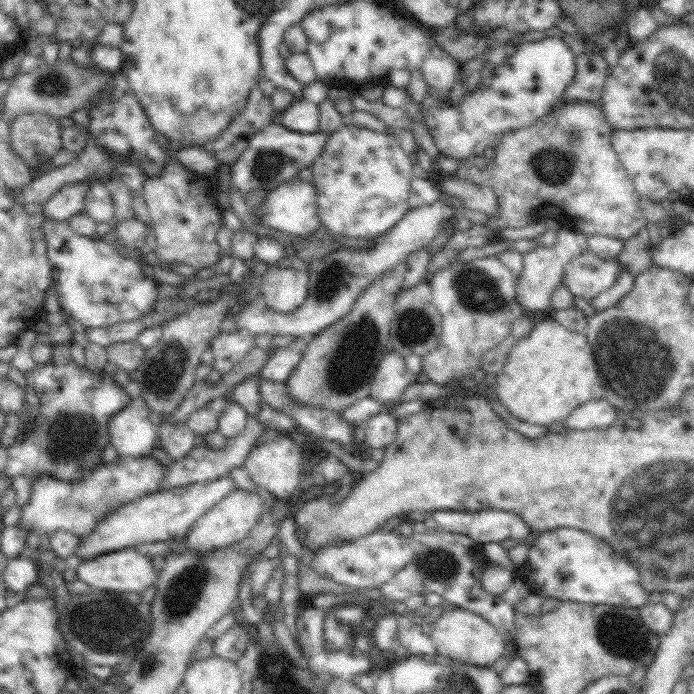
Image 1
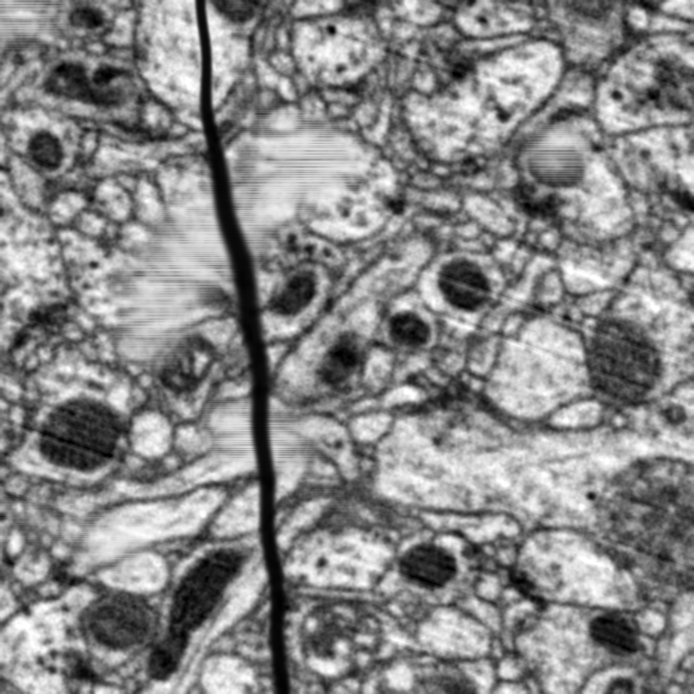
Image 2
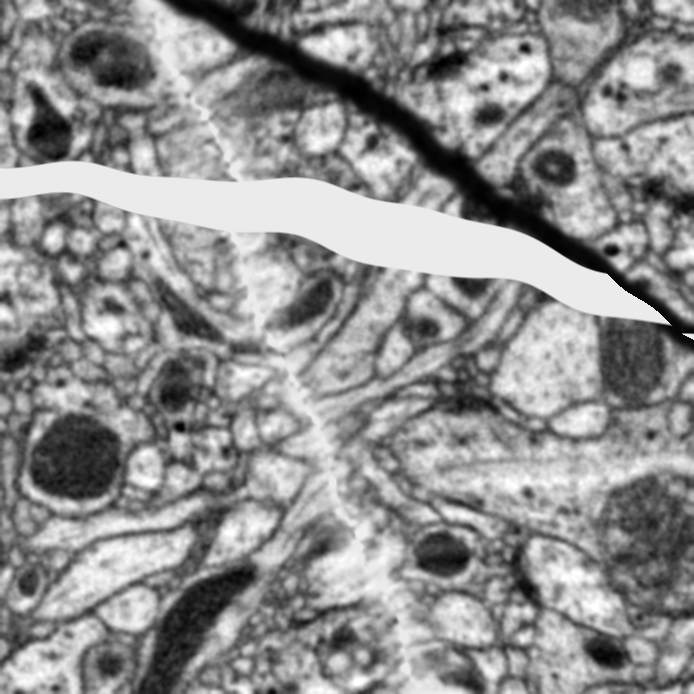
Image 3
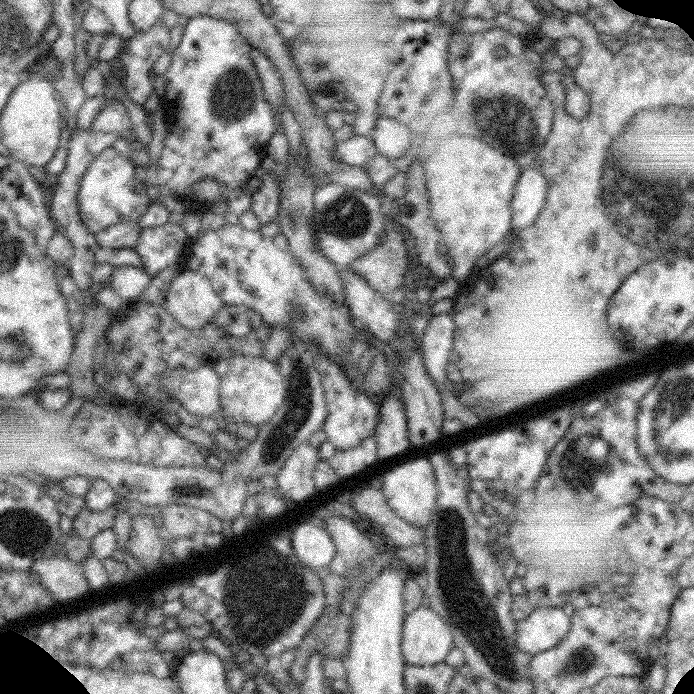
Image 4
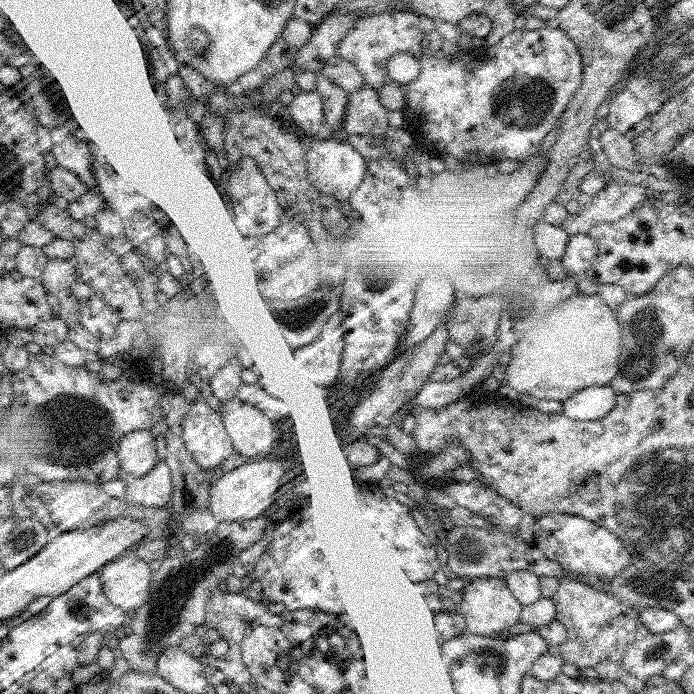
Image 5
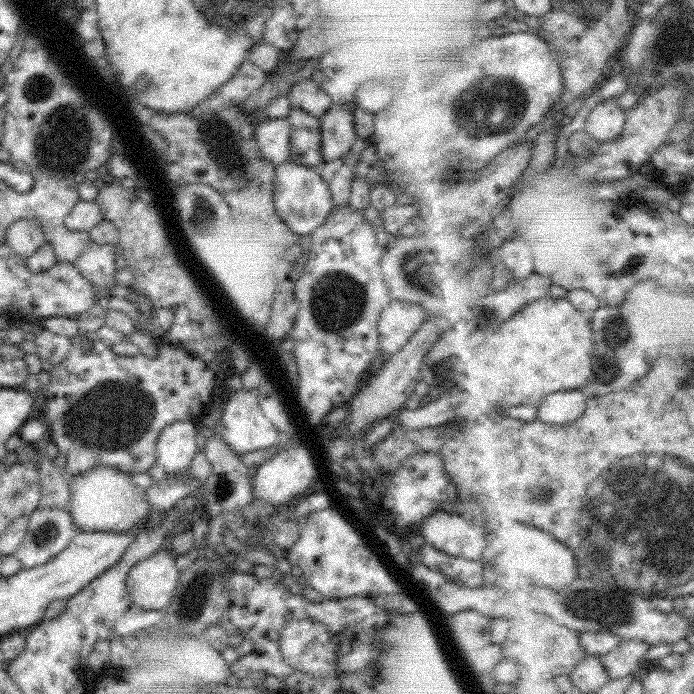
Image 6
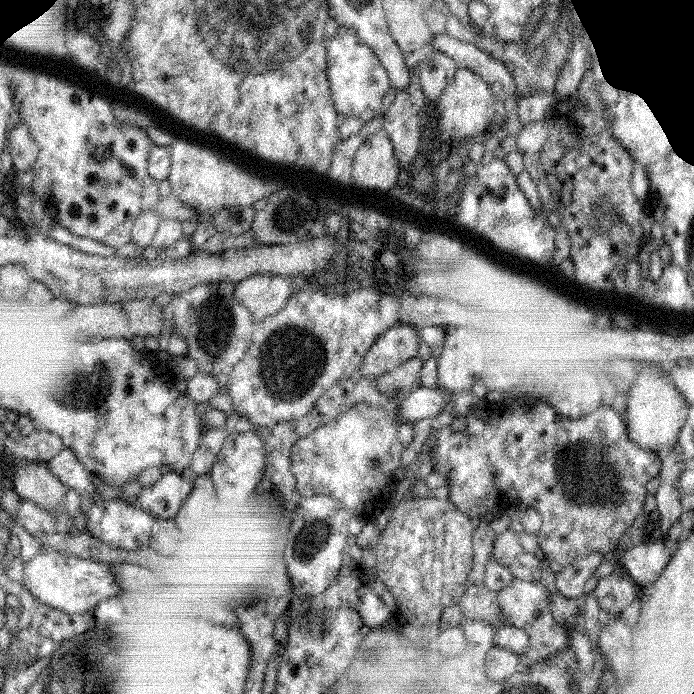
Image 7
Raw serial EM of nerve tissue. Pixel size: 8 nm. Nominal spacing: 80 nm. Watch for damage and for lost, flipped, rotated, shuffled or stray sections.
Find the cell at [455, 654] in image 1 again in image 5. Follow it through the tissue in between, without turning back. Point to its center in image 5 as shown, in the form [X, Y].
[489, 606]

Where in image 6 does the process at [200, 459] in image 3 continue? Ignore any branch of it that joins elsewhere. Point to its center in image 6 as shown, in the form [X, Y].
[244, 427]

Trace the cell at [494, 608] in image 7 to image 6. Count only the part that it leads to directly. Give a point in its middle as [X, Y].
[98, 263]

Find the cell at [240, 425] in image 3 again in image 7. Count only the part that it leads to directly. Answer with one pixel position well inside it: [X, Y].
[423, 402]

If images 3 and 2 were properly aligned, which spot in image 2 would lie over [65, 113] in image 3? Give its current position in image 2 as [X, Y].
[59, 129]

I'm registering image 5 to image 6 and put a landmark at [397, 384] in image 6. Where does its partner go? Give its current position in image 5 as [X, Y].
[430, 353]

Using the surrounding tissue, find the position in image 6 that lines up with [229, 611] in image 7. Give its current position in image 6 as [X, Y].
[202, 105]

